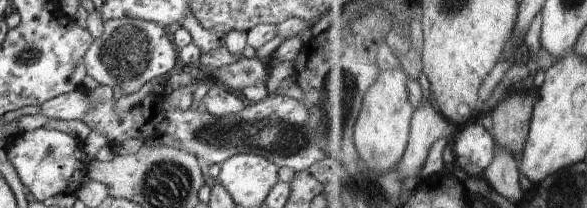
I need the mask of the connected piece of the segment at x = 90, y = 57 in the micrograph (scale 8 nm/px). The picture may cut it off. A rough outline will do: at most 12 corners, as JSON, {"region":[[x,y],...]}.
{"region":[[104,22],[85,54],[100,86],[131,95],[179,50],[161,24]]}

